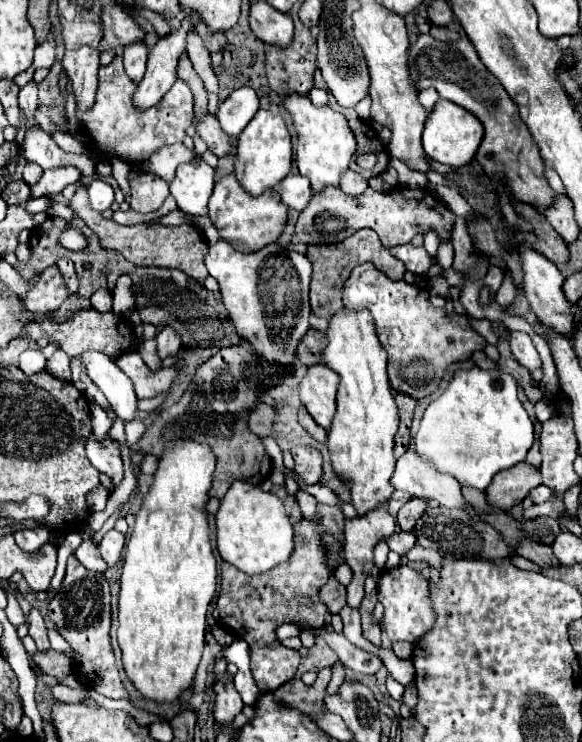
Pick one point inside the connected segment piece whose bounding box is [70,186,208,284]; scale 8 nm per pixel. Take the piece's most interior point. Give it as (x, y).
(181, 247)

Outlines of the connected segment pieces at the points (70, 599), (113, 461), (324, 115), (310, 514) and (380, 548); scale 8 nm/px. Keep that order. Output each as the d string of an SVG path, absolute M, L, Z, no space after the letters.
M70 556L66 576L62 580L60 590L50 600L48 612L56 626L64 626L64 638L78 654L76 664L80 662L82 682L88 686L100 684L100 694L108 698L128 700L110 648L110 586L104 580L104 574L86 570L74 556Z
M90 436L90 440L86 442L86 456L94 468L112 478L114 486L118 486L124 480L124 462L120 460L118 444L114 440L106 438L104 442L96 442Z
M290 92L284 98L284 108L290 112L294 128L298 132L296 166L300 174L310 180L312 192L318 194L328 184L338 186L342 172L348 170L348 164L356 152L356 140L348 128L346 118L330 110L330 106L314 106L308 96L300 96L298 92Z
M298 488L296 500L298 500L300 512L302 512L302 516L304 516L306 520L312 520L312 522L318 522L318 520L320 520L318 514L316 514L316 504L318 504L318 502L316 502L316 498L314 498L312 494L308 494L306 490Z
M378 542L376 544L376 548L374 548L374 562L376 562L378 568L384 568L386 558L388 558L388 552L390 552L390 548L388 548L386 542Z

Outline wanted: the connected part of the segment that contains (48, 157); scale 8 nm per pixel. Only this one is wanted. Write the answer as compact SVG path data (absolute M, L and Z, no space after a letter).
M34 128L26 134L24 150L22 150L26 162L36 162L42 168L64 168L64 166L76 166L87 177L93 176L95 162L85 155L68 154L58 148L58 144L48 136L44 130Z

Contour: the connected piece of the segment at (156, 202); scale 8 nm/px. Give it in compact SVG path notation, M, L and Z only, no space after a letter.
M140 172L138 178L130 182L132 190L132 210L136 212L152 212L162 206L166 196L170 194L168 182L152 172Z

